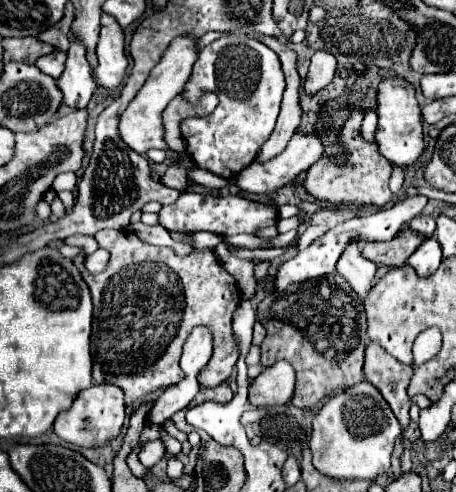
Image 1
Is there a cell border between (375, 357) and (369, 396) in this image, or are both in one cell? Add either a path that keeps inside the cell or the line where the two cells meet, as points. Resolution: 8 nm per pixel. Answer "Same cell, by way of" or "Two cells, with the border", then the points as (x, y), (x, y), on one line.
Two cells, with the border (364, 379), (378, 389), (378, 392), (382, 394), (384, 400), (390, 405), (391, 411), (398, 417), (399, 423), (404, 429)

